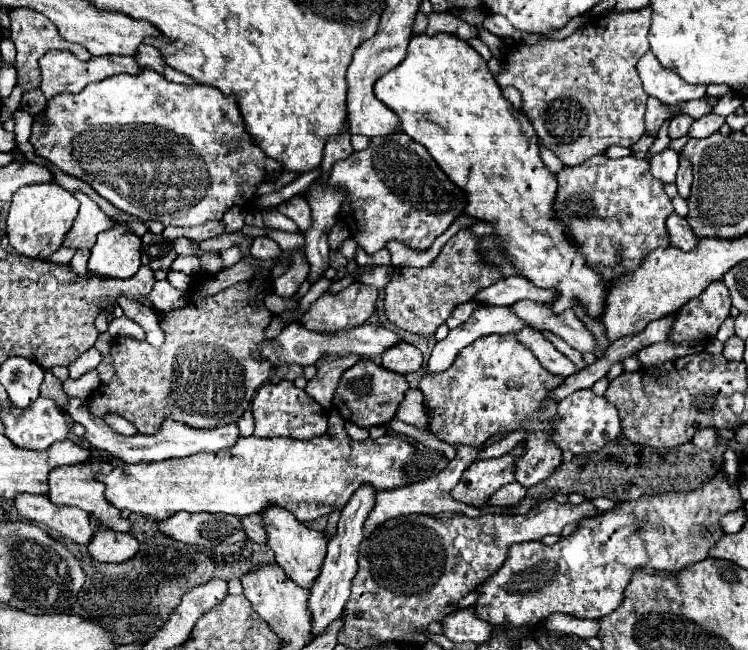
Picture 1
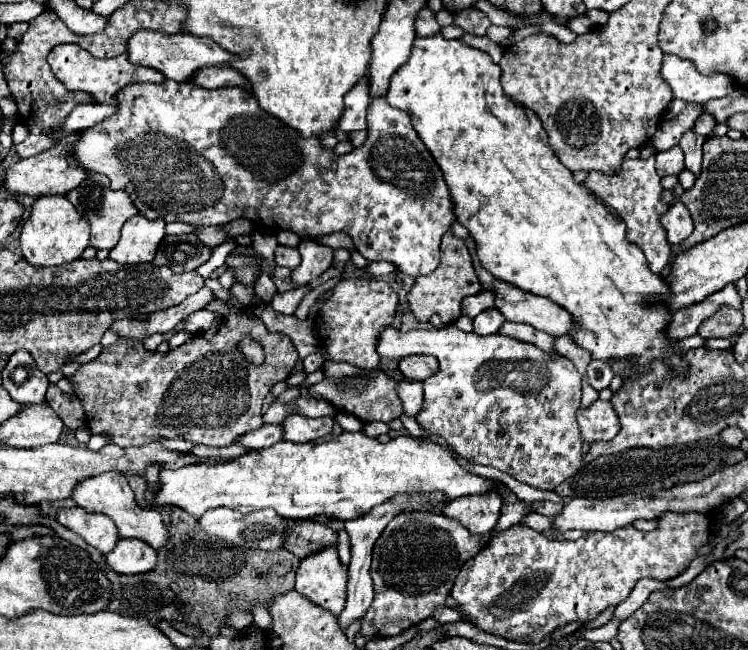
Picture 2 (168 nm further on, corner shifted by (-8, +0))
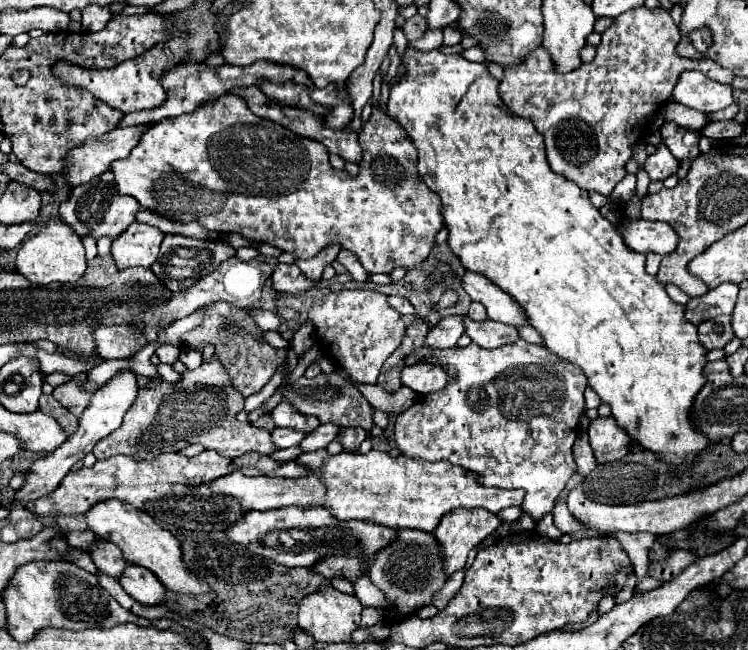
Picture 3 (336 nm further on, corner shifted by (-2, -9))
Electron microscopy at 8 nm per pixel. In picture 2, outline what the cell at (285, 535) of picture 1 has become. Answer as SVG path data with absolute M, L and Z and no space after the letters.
M328 547L320 553L314 553L300 563L300 571L296 573L296 591L316 603L322 609L332 611L336 617L346 607L346 583L348 583L348 569L340 563L336 547Z

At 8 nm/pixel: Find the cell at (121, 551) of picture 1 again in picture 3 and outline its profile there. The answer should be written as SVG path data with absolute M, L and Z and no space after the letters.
M128 564L126 572L122 572L122 580L118 580L126 594L130 594L140 604L160 604L164 600L164 588L158 584L158 578L146 568L134 568Z

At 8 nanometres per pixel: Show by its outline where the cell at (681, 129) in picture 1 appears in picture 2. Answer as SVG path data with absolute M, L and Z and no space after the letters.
M704 113L704 115L694 123L694 131L700 133L700 135L710 135L710 133L714 131L714 127L716 127L716 119L714 119L712 115L708 115L708 113Z

